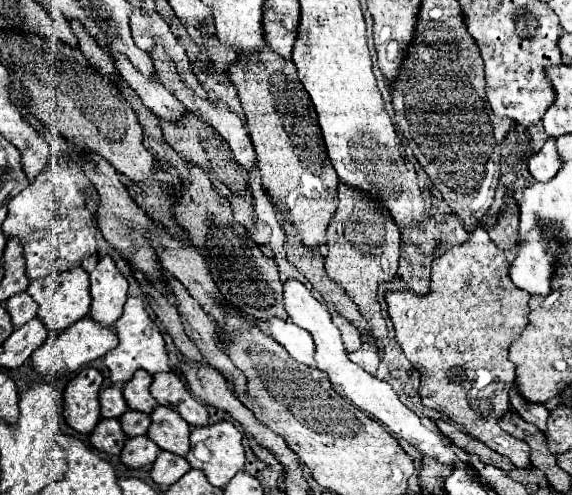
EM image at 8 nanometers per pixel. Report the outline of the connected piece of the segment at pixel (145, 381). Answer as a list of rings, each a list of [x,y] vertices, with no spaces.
[[[137,370],[133,374],[133,378],[129,380],[129,384],[123,386],[123,396],[129,404],[131,410],[139,410],[139,412],[151,412],[151,408],[157,404],[157,400],[151,396],[149,386],[151,386],[153,376],[145,370]]]

